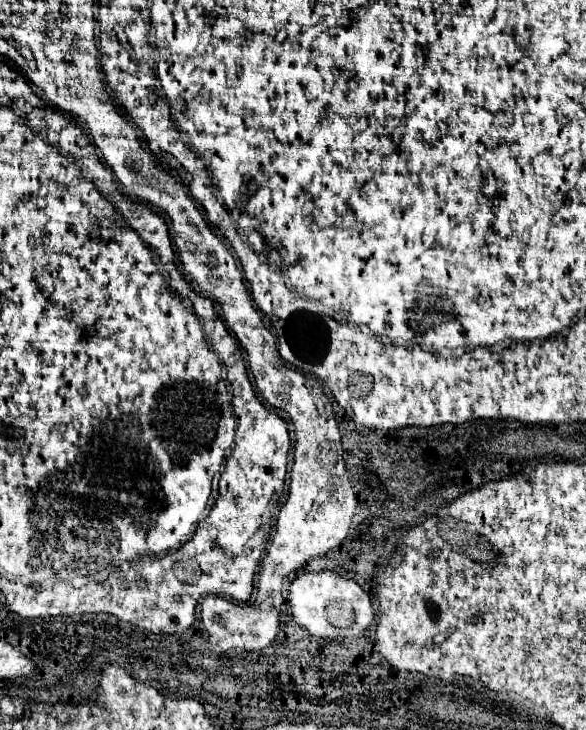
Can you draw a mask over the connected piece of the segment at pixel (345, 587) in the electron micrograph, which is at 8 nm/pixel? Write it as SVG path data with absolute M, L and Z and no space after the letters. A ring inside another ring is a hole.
M331 571L297 575L289 585L287 597L295 622L305 627L313 637L357 639L363 631L371 629L371 623L373 623L371 593L361 589L355 581L335 575ZM321 629L325 629L325 633Z

